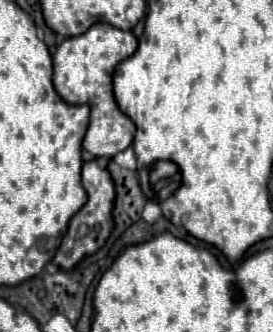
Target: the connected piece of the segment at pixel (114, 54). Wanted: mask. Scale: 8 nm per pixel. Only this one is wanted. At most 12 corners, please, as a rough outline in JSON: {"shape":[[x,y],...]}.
{"shape":[[107,23],[67,37],[53,55],[55,91],[91,107],[83,149],[125,151],[135,123],[111,75],[137,39]]}

